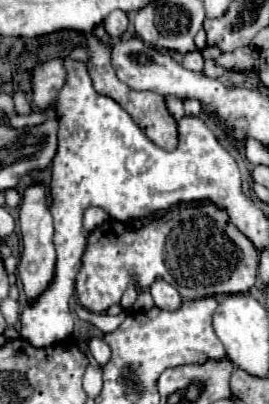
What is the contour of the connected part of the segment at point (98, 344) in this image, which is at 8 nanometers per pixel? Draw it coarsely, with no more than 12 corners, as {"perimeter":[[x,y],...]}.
{"perimeter":[[88,338],[88,352],[100,366],[110,360],[110,348],[102,338]]}

